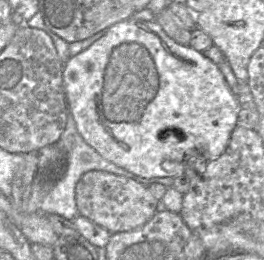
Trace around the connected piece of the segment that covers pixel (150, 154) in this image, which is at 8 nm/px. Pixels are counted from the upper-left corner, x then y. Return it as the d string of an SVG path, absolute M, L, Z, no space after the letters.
M129 18L110 26L104 35L86 50L70 57L63 67L63 85L70 113L76 123L79 134L85 142L98 152L104 159L144 178L172 177L176 178L190 164L190 157L202 155L203 159L195 159L194 171L198 166L204 167L207 162L218 158L226 149L230 136L238 124L239 102L228 86L219 66L189 45L180 45L170 38L156 21L141 21Z

